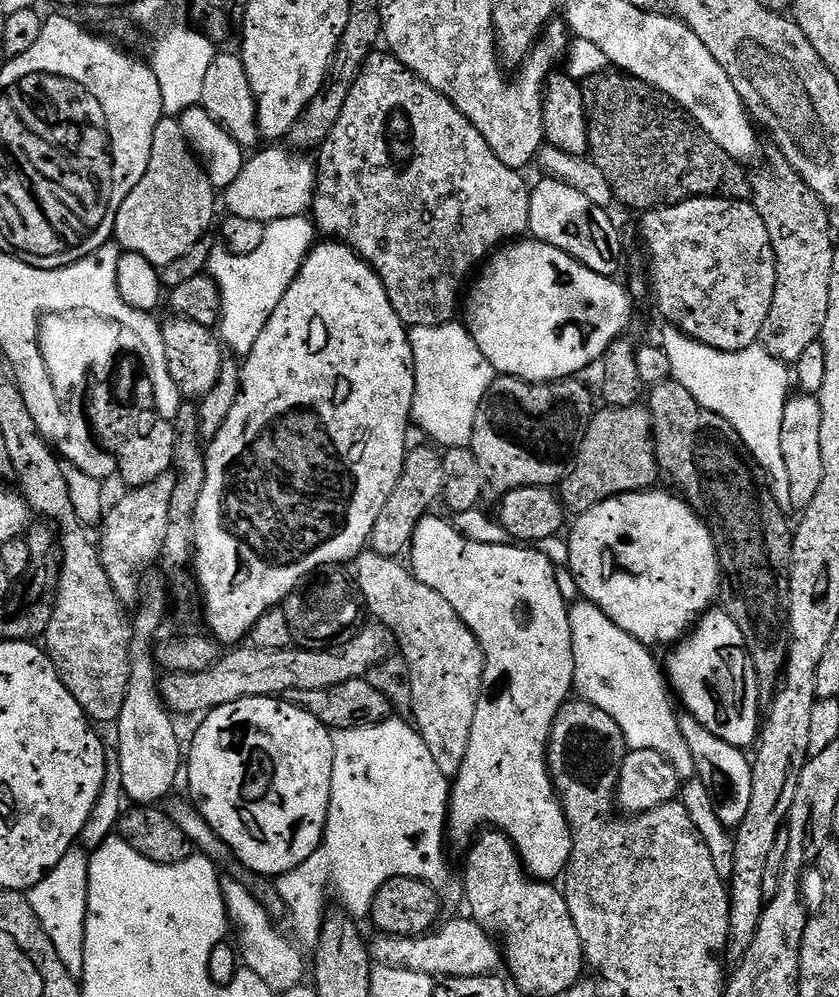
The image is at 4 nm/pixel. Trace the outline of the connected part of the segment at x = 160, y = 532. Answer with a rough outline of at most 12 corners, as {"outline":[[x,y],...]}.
{"outline":[[176,477],[121,495],[100,561],[121,605],[161,559]]}

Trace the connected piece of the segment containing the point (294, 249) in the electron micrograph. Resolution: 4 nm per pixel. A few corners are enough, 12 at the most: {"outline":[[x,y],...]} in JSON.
{"outline":[[271,221],[254,254],[212,251],[218,335],[247,358],[317,240]]}

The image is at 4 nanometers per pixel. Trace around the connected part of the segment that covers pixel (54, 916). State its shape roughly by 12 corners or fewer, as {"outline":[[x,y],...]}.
{"outline":[[73,846],[26,895],[71,976],[84,975],[89,853]]}

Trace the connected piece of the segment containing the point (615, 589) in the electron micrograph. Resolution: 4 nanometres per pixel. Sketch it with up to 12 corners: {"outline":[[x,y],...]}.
{"outline":[[683,496],[575,517],[580,596],[649,646],[717,603],[712,531]]}

